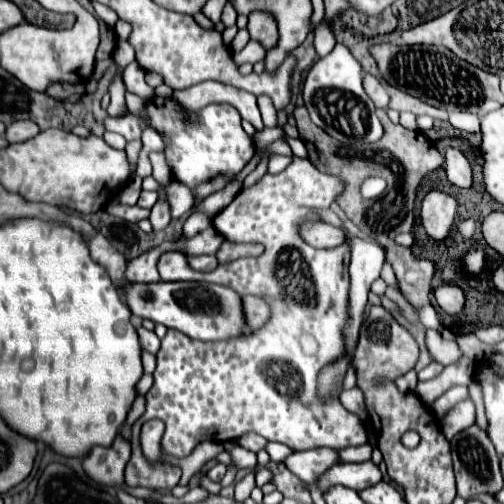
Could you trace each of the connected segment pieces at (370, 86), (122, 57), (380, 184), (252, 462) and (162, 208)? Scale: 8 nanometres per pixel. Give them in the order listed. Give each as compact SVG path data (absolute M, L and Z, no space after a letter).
M364 75L364 89L368 91L368 95L372 97L374 105L380 107L380 109L386 109L388 103L390 103L390 95L386 93L386 89L382 87L382 83L372 77L372 75Z
M118 43L116 51L114 51L114 61L120 69L124 69L128 63L132 63L136 57L134 57L134 47L130 43Z
M366 179L364 185L362 185L362 195L364 195L366 199L378 197L378 195L384 191L384 187L386 187L386 183L384 183L382 179Z
M232 447L230 449L230 455L232 455L232 465L236 469L248 469L248 467L256 467L256 453L250 453L248 449L242 449L242 447Z
M158 201L158 203L152 207L150 223L152 223L152 229L154 229L154 231L162 231L162 229L168 227L168 223L170 223L168 201Z

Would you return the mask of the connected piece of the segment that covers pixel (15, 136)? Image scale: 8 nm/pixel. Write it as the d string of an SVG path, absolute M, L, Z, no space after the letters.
M16 121L16 123L12 123L12 125L8 125L8 127L6 127L4 137L6 137L6 141L8 141L8 143L22 143L22 141L26 141L26 139L34 137L38 131L40 131L40 129L36 127L36 123Z

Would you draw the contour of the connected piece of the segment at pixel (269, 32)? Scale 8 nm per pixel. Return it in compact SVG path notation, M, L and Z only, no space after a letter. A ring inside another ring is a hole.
M252 11L248 15L248 31L250 31L250 37L260 41L266 49L274 47L276 45L276 39L278 39L278 29L276 29L276 19L266 13L266 11Z

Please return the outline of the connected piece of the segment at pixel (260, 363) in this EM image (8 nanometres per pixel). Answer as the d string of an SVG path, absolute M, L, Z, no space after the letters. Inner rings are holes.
M294 157L294 161L282 173L266 173L258 183L246 187L238 193L238 197L222 209L214 219L214 229L232 243L262 243L264 255L252 259L236 259L226 265L218 265L214 271L200 273L194 271L182 253L162 253L158 259L158 271L164 281L208 281L228 285L242 295L260 295L270 301L272 319L264 325L264 329L254 331L244 339L232 339L232 343L196 343L180 331L168 329L162 339L162 347L156 355L158 367L154 371L154 385L146 393L148 405L144 415L132 425L132 457L124 471L124 481L128 487L150 487L156 491L166 491L176 487L180 481L180 467L150 467L140 451L140 427L148 419L160 419L166 425L162 447L166 453L174 457L186 457L192 449L206 441L234 441L240 435L254 431L262 435L266 441L278 441L288 445L290 449L314 449L314 447L330 447L344 449L350 445L368 443L368 433L364 421L350 413L342 403L340 395L332 395L322 401L318 397L318 377L320 371L346 355L346 337L344 327L350 321L350 279L344 279L344 247L324 251L314 249L300 236L300 225L303 221L320 221L318 209L328 209L336 197L344 191L344 183L336 175L320 173L308 159Z

